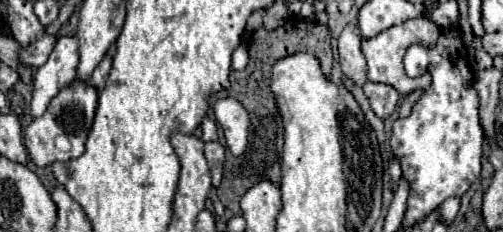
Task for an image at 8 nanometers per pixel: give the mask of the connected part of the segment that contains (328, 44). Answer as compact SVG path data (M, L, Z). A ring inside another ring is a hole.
M298 16L288 18L280 28L268 32L264 28L256 30L250 38L248 44L248 52L250 52L250 62L242 72L232 72L230 74L230 96L238 98L240 102L250 102L248 110L252 112L252 138L250 144L246 148L246 152L236 158L234 162L242 162L242 164L224 164L224 172L222 172L222 184L218 186L218 196L222 200L222 204L232 210L236 216L242 214L240 210L240 198L244 196L246 190L250 190L250 186L256 186L258 182L262 182L262 178L280 184L282 172L280 172L280 164L282 164L282 144L284 144L284 128L282 128L282 116L276 108L276 100L274 94L270 90L270 82L272 82L272 66L280 60L286 58L290 54L298 54L298 52L308 52L314 54L320 60L322 72L326 78L330 78L332 72L332 36L326 24L318 24L316 22L306 22Z

